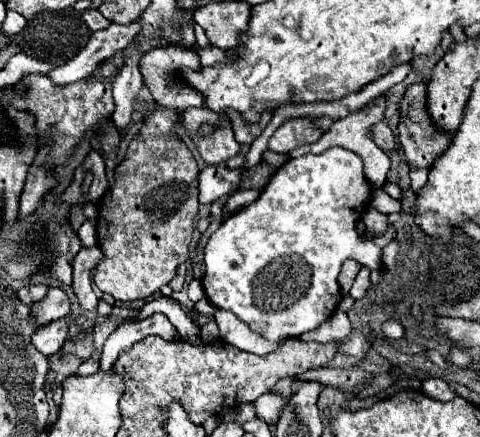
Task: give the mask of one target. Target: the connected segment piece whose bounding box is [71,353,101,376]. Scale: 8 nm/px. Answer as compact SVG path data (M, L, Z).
M101 353L97 354L97 356L92 356L88 358L80 365L78 370L71 375L88 376L97 372L100 356Z

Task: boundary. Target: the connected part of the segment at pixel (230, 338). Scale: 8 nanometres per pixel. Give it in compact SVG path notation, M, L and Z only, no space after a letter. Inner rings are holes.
M216 310L214 318L220 328L220 338L244 352L270 354L274 348L278 348L282 344L282 340L280 342L262 340L262 336L258 336L256 332L250 332L250 328L242 320L238 320L238 316L234 316L232 312Z

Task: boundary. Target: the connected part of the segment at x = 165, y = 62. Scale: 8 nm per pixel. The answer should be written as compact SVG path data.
M182 46L154 48L154 50L146 52L146 54L140 58L138 66L140 66L140 72L142 72L142 78L144 78L146 86L150 88L154 100L156 100L160 106L164 106L164 108L176 108L178 112L184 112L186 108L192 108L192 106L204 106L204 98L202 98L196 90L192 90L190 86L182 86L174 76L170 76L170 74L176 72L176 68L194 68L194 70L202 68L198 56L194 56L192 50L184 50Z

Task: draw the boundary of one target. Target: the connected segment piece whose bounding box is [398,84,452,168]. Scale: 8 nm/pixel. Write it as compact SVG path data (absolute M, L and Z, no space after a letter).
M412 84L406 88L404 98L400 102L400 122L398 122L398 140L402 144L402 150L406 154L406 160L410 166L416 168L430 168L432 162L448 148L452 134L438 132L430 116L426 116L426 86L424 84Z

